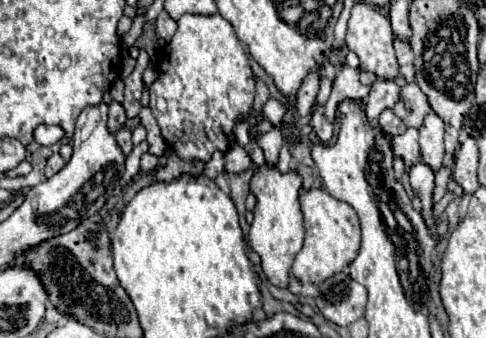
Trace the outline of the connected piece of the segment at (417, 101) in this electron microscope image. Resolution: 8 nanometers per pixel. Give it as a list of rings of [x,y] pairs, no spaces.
[[[416,82],[400,86],[400,100],[392,112],[410,128],[420,128],[424,116],[430,112],[430,104]]]

